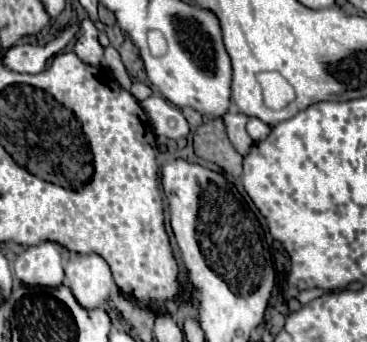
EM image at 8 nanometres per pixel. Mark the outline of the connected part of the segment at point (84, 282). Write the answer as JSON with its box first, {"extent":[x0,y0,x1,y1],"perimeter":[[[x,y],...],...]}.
{"extent":[65,253,115,309],"perimeter":[[[71,253],[65,265],[65,283],[85,309],[101,307],[109,299],[111,287],[115,285],[109,265],[97,253]]]}

